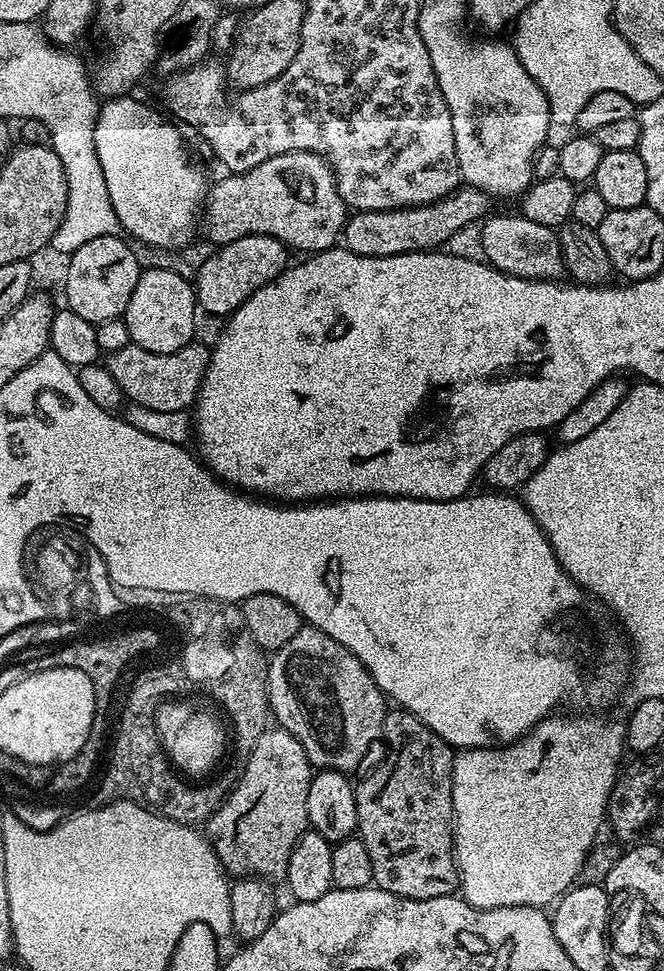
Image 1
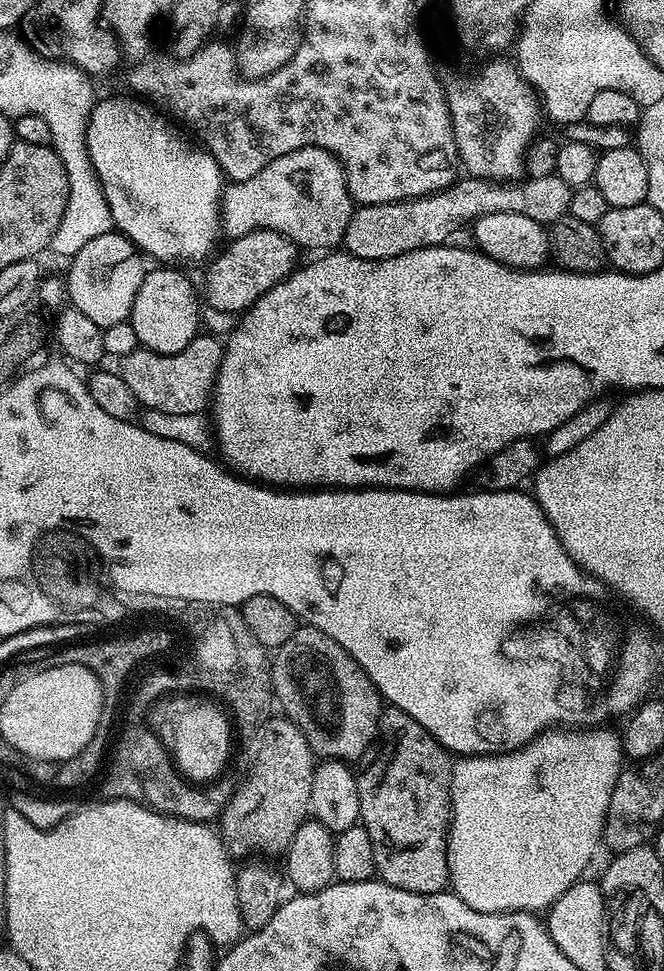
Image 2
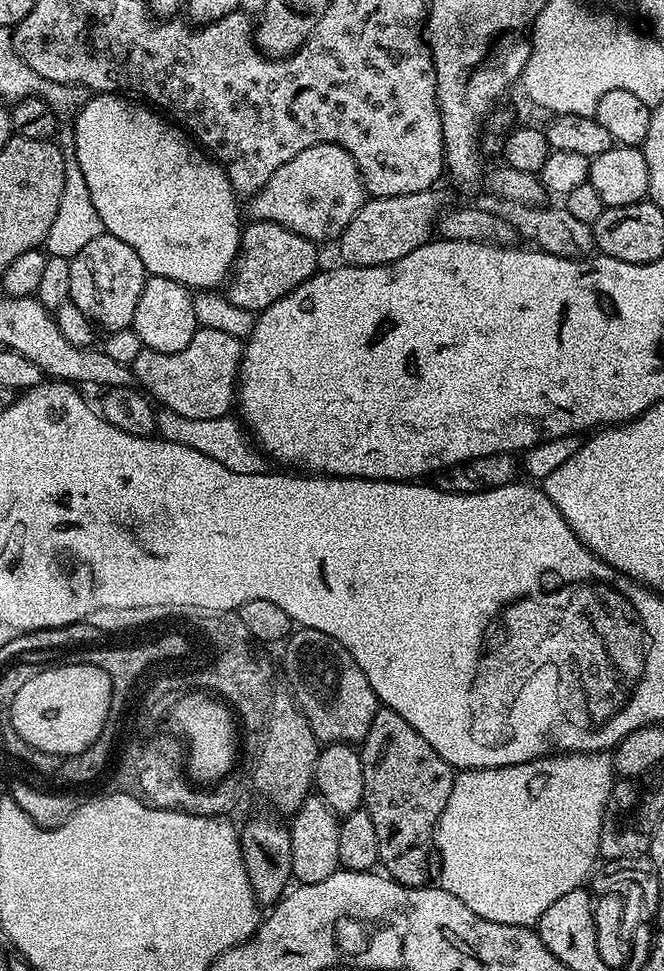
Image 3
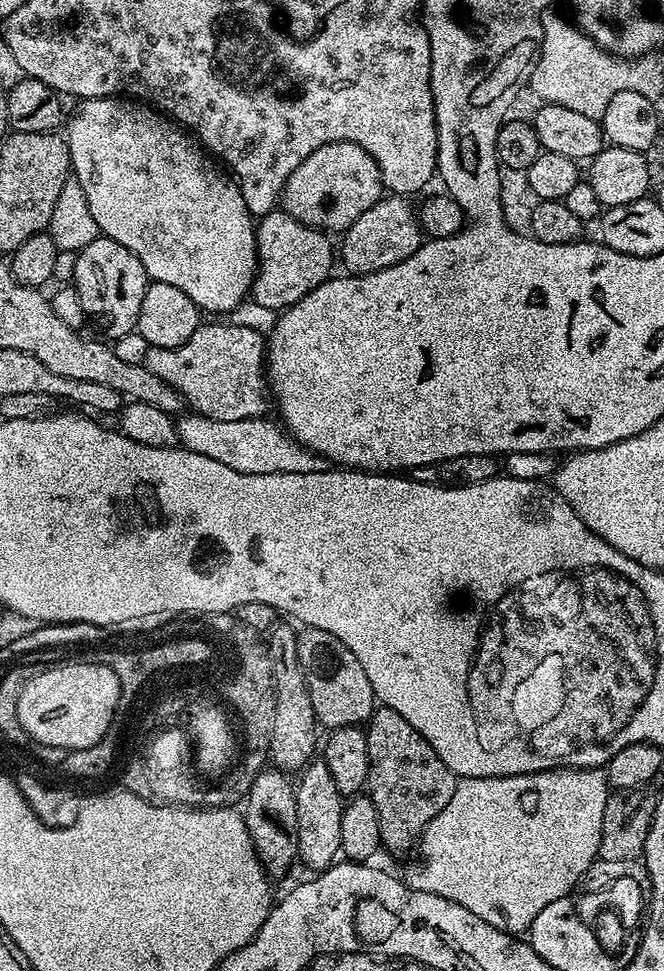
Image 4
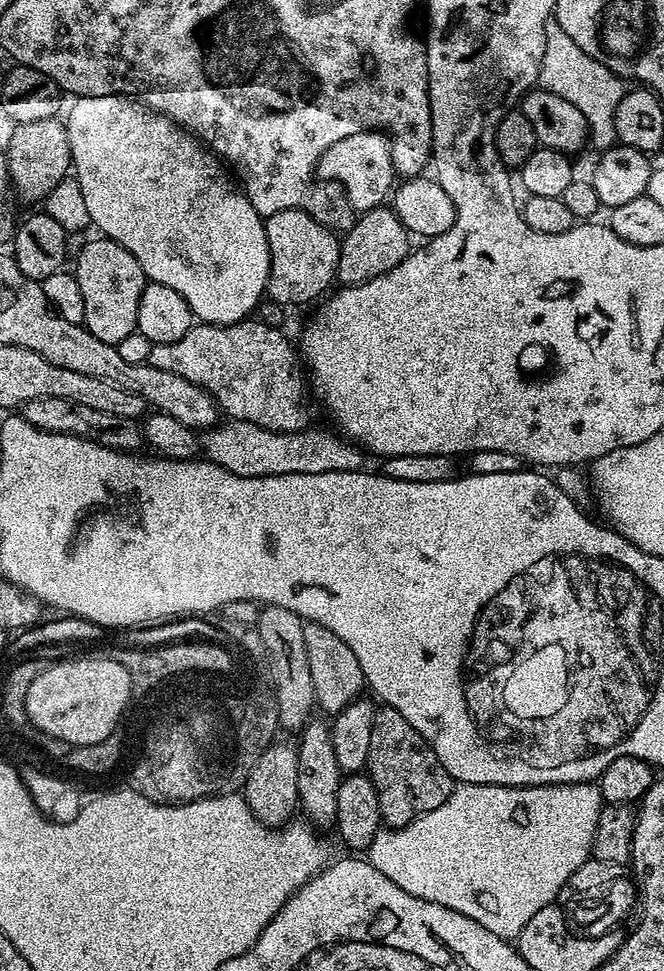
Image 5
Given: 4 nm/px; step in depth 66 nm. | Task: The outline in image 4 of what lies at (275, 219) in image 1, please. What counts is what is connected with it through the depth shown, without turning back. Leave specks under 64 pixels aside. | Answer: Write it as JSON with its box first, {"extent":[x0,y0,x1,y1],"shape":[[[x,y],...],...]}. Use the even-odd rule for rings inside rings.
{"extent":[282,140,386,234],"shape":[[[335,140],[318,146],[314,154],[292,171],[284,183],[282,208],[306,226],[319,228],[329,234],[343,234],[370,206],[385,195],[386,189],[374,158],[362,146],[349,140]]]}

